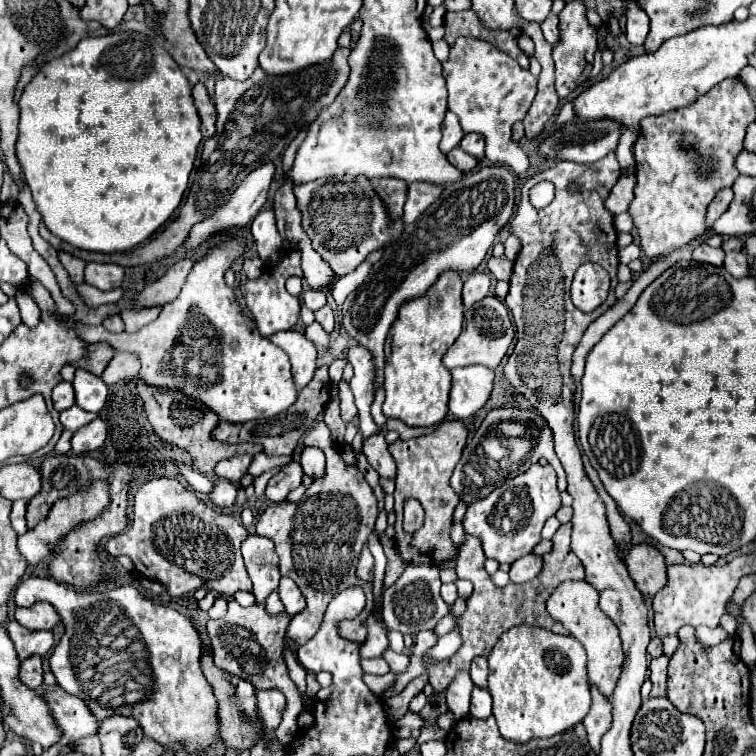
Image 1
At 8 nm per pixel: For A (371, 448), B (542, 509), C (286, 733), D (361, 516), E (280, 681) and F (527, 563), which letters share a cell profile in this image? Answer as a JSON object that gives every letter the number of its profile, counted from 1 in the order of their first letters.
{"A":1,"B":2,"C":3,"D":4,"E":3,"F":5}

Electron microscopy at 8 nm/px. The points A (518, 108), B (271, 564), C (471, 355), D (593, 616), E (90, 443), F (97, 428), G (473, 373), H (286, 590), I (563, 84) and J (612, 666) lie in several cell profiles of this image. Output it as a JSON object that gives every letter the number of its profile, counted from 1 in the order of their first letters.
{"A":1,"B":2,"C":3,"D":4,"E":5,"F":5,"G":6,"H":7,"I":8,"J":4}

